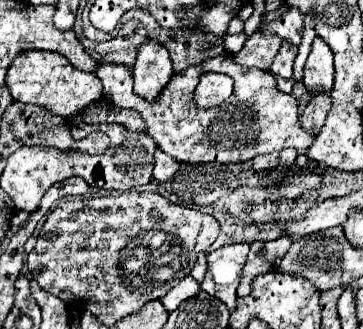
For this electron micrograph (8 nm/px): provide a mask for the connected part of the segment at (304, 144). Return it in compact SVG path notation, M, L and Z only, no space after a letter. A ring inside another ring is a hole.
M223 54L205 60L201 66L191 66L183 74L173 74L167 88L159 94L157 102L147 102L133 92L133 74L121 64L101 64L95 72L103 82L105 100L121 108L135 108L145 124L147 134L157 142L157 146L179 162L201 164L201 162L221 162L235 164L253 160L257 154L271 154L283 148L295 148L297 152L307 150L313 144L311 132L299 126L296 98L277 89L275 76L259 68L247 68L233 62L231 54ZM215 72L229 74L235 80L235 90L227 102L215 108L201 108L193 100L193 92L201 74Z

